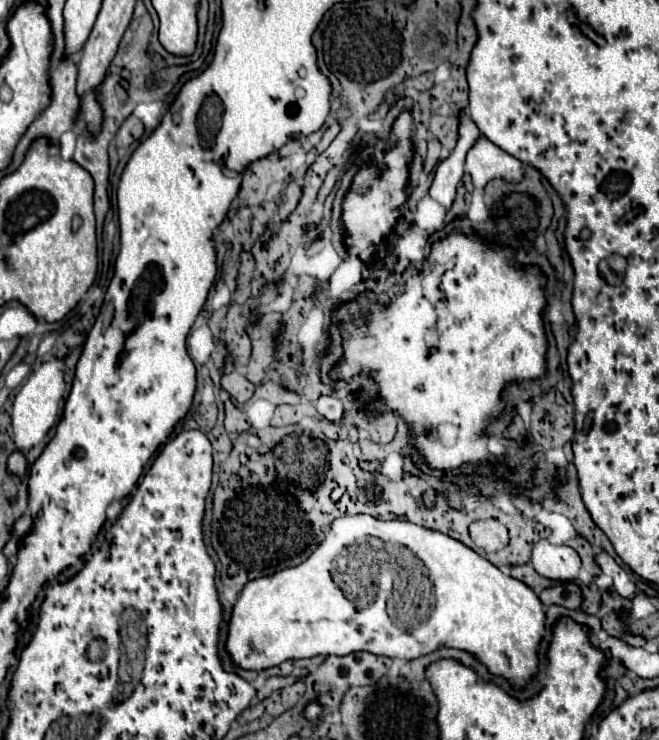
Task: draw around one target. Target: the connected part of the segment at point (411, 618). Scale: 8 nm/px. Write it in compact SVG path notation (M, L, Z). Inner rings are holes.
M345 515L329 525L323 543L317 545L317 549L309 555L307 561L299 563L297 567L281 569L267 577L257 577L245 585L229 621L227 651L231 653L235 665L243 669L261 671L273 665L281 665L289 659L303 659L315 655L349 655L353 651L369 651L375 655L411 661L439 647L455 647L473 653L481 663L487 665L493 675L501 675L509 679L515 687L523 687L539 669L537 647L543 637L543 631L545 611L535 591L523 581L505 575L499 567L477 555L461 541L409 521L379 521L369 515L353 517L351 525L351 515ZM359 537L379 537L385 543L407 547L409 553L415 555L415 559L407 559L407 567L403 567L403 573L407 577L401 579L401 585L395 583L395 571L381 567L375 573L361 573L363 579L355 573L351 593L347 593L345 587L341 587L333 579L329 569L333 569L339 557L351 551L349 547L357 545ZM359 591L365 591L367 595L361 595ZM389 601L393 601L393 613L387 607Z

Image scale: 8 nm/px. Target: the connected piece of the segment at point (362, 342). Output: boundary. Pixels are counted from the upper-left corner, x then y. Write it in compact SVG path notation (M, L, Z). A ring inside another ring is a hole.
M455 233L451 237L447 237L445 241L439 241L431 247L431 253L435 253L437 259L449 259L449 269L445 271L443 279L441 279L441 291L445 293L445 299L439 301L439 303L431 303L429 299L425 299L421 287L407 287L407 291L397 297L395 301L391 301L389 305L385 307L379 307L375 311L371 311L367 317L363 317L361 321L357 323L349 323L349 325L343 325L343 329L347 331L347 339L343 343L345 347L345 363L339 365L337 369L337 377L343 377L343 379L351 379L353 375L357 375L363 367L369 367L369 369L375 369L375 379L381 387L379 391L379 399L375 401L377 407L389 407L391 411L395 411L397 415L401 415L409 425L411 425L411 431L413 431L413 443L415 447L425 453L427 457L427 463L433 467L433 469L455 469L463 463L481 463L481 461L495 461L497 457L493 457L487 449L487 435L483 433L483 429L487 429L489 421L499 417L501 411L503 411L503 401L501 401L501 389L511 383L511 381L517 381L517 379L537 379L537 377L543 377L545 375L545 351L547 351L547 339L545 339L545 331L543 331L543 319L541 319L541 311L545 307L545 295L543 295L543 285L545 285L545 277L539 273L537 267L531 267L527 271L521 271L513 265L513 255L509 249L503 249L503 247L491 247L491 245L483 245L481 239L477 235L473 237L467 237L463 233ZM427 421L453 421L453 425L457 427L457 439L453 441L453 445L441 445L437 441L429 441L427 437L427 431L423 429Z

